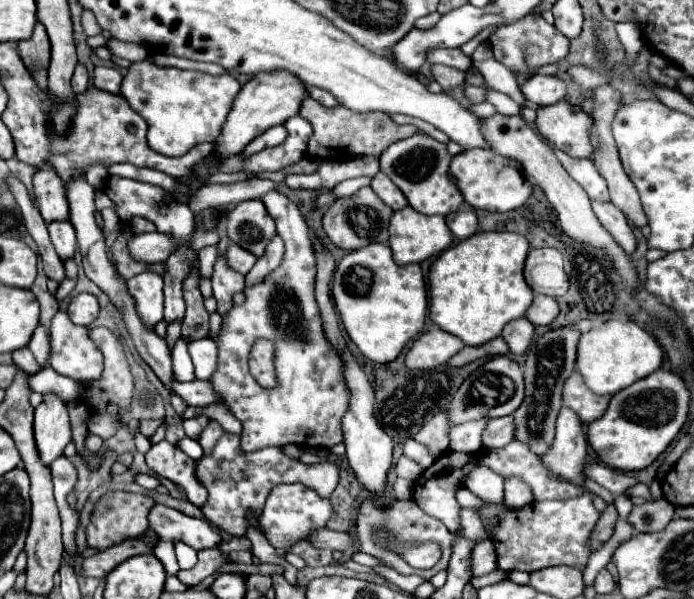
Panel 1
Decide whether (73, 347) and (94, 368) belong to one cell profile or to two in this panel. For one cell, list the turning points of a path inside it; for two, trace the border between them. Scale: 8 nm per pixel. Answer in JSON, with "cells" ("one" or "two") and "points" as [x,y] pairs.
{"cells":"one","points":[[72,349]]}

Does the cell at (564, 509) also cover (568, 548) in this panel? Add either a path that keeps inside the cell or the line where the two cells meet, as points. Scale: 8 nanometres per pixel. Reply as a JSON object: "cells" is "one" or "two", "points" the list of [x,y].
{"cells":"one","points":[[563,531]]}

